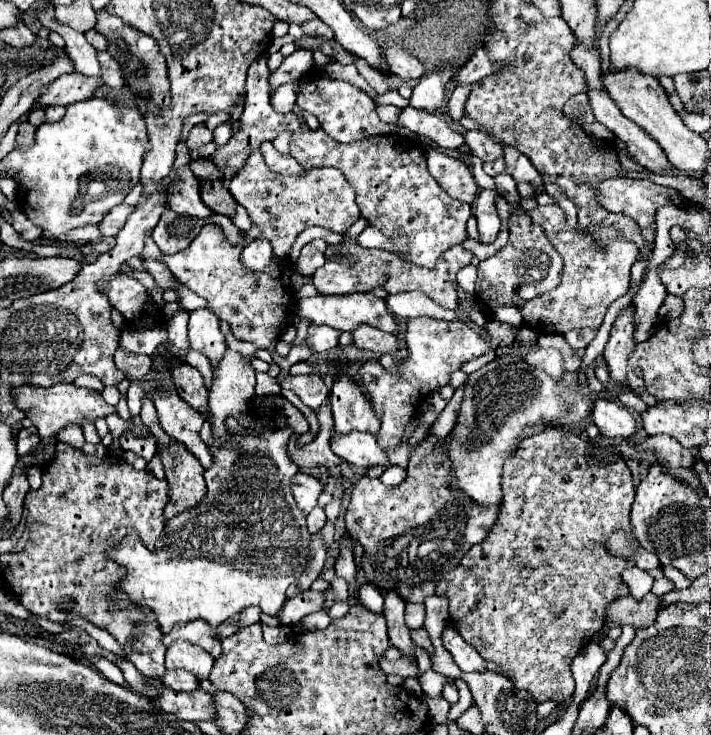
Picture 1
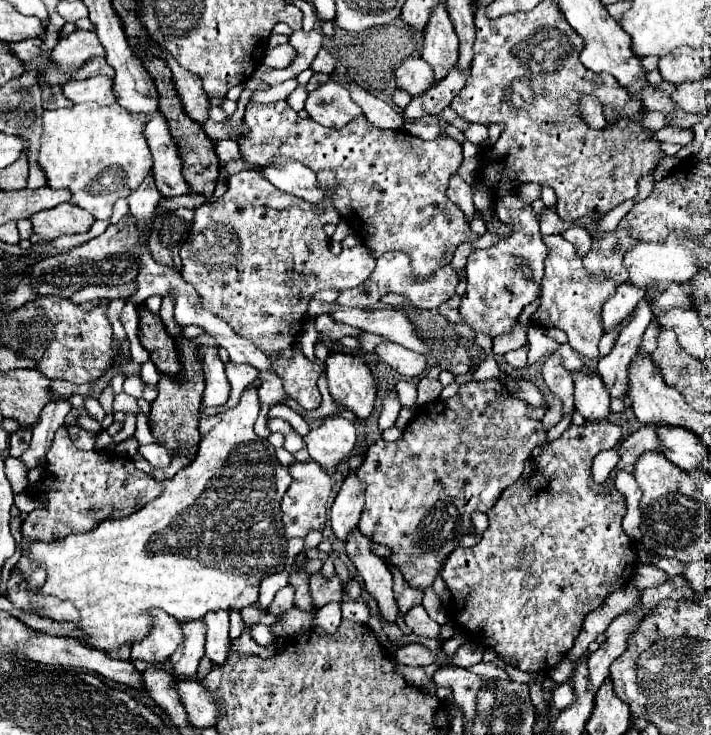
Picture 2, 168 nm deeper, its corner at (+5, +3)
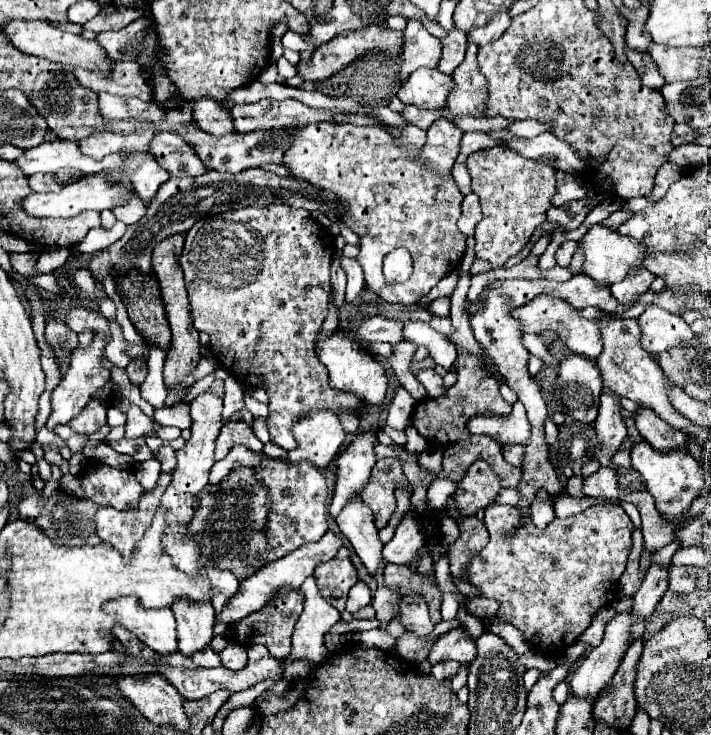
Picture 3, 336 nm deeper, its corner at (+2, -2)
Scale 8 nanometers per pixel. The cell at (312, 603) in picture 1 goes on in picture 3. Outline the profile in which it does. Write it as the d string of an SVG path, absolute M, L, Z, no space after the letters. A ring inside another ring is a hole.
M332 559L314 571L314 579L322 597L338 611L344 611L348 591L356 585L358 575L350 559Z

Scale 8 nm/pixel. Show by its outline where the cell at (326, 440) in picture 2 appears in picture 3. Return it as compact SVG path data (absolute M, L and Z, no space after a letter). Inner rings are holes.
M328 409L306 413L292 425L292 435L298 447L288 453L288 459L292 463L310 461L316 467L326 467L340 453L348 437L340 419Z

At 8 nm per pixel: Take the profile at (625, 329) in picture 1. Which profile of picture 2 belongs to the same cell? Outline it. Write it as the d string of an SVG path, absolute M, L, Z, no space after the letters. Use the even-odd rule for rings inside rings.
M625 282L617 286L617 292L603 304L603 330L611 332L615 326L619 326L637 306L637 302L645 296L647 292L643 288L635 288L633 284Z

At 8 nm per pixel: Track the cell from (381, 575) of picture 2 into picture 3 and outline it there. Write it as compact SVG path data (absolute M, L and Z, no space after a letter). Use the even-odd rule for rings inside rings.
M360 497L356 501L350 501L342 511L340 517L336 517L336 523L340 531L348 537L354 551L366 565L368 573L374 575L380 561L382 561L382 543L378 539L378 529L374 525L374 513Z

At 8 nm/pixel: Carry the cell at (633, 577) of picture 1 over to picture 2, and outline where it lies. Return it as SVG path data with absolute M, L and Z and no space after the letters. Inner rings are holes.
M637 566L631 584L639 590L645 590L651 586L659 586L661 582L665 582L665 578L667 578L667 574L655 566Z

